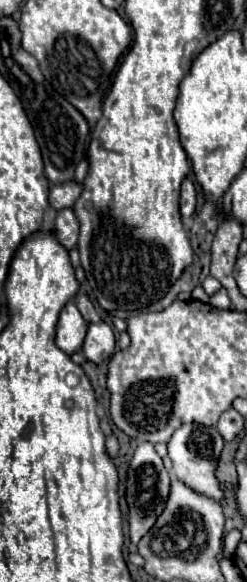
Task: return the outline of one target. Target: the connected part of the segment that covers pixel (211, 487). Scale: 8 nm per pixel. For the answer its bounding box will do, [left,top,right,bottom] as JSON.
[167,424,223,500]

